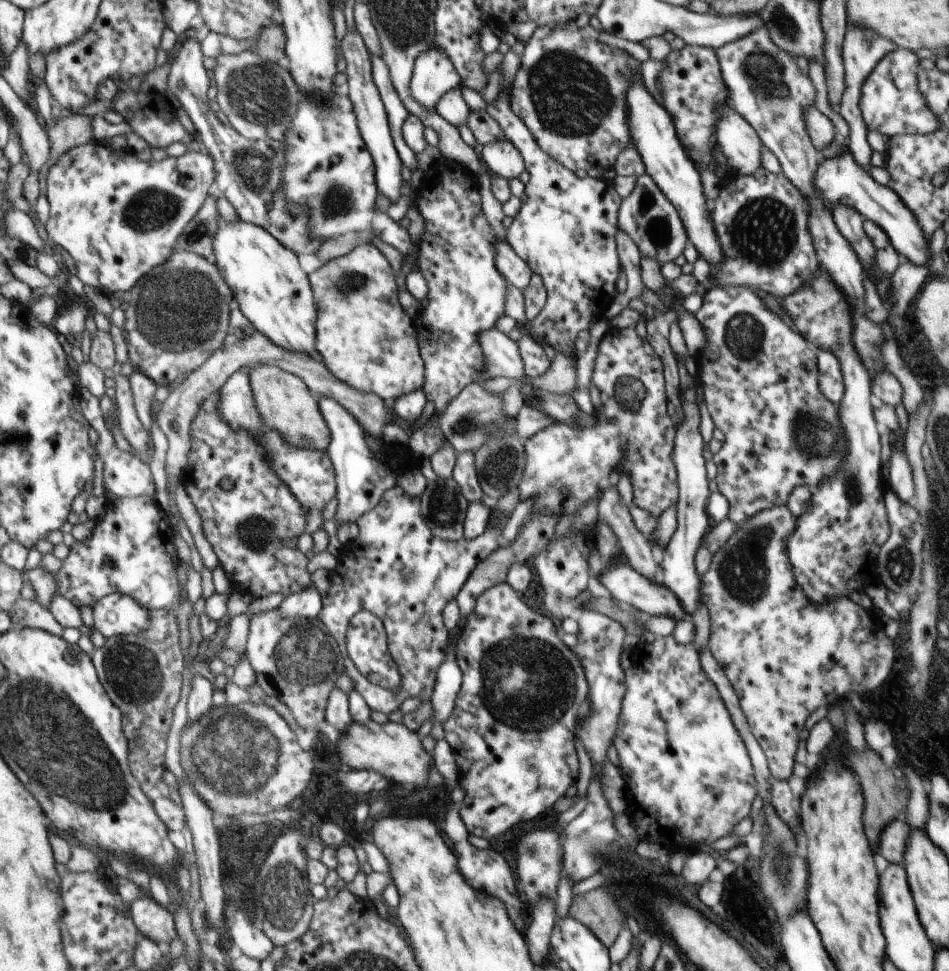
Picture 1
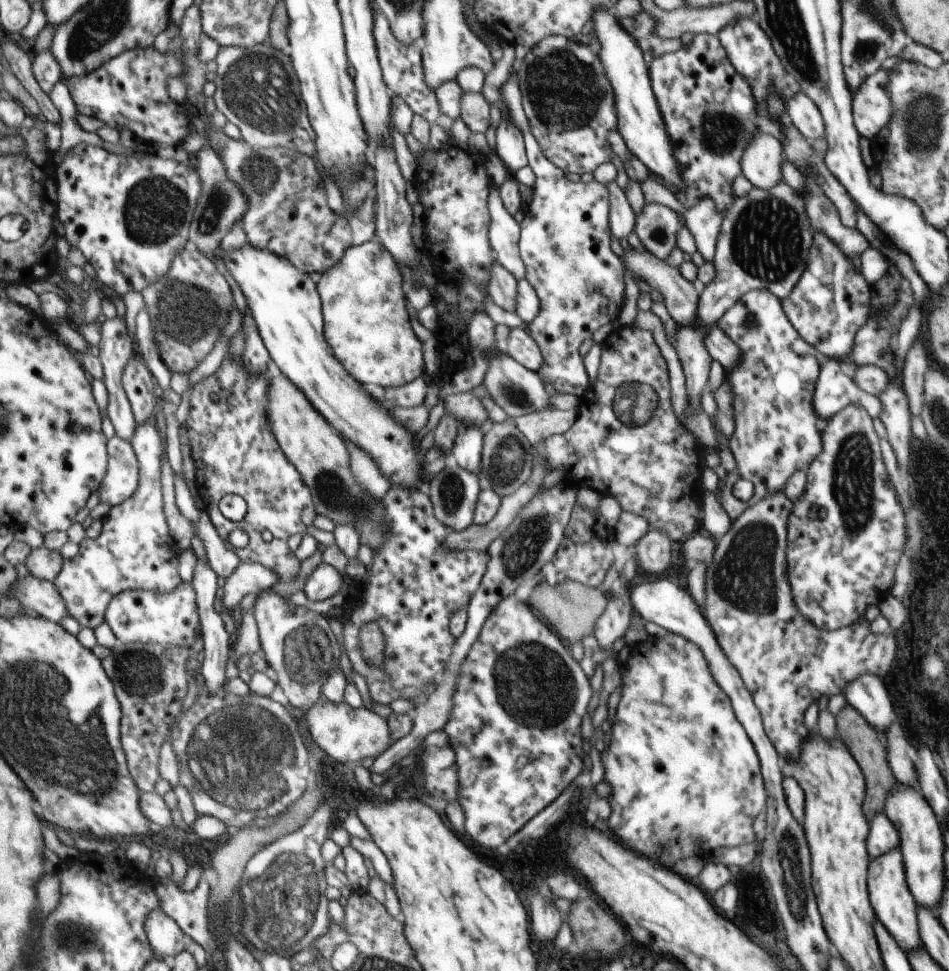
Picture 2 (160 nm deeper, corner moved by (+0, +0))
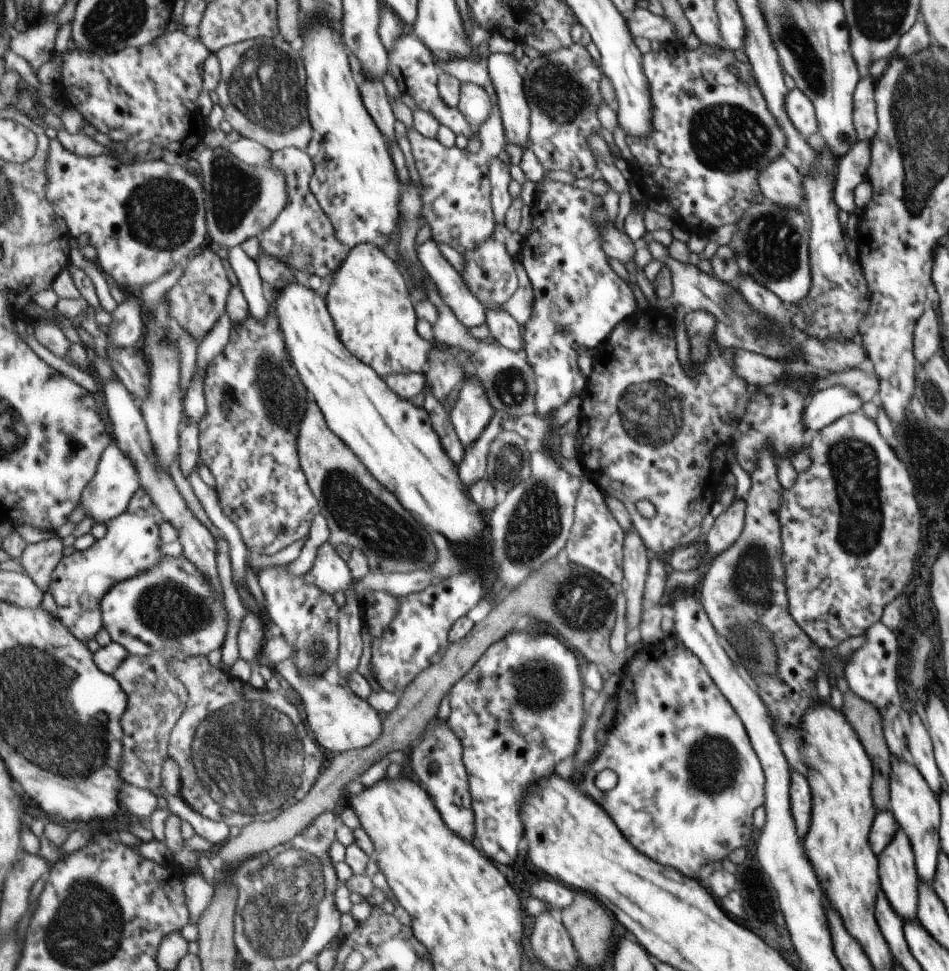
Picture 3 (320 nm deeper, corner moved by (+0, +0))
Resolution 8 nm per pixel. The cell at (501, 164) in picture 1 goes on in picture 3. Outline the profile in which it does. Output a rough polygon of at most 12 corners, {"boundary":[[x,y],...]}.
{"boundary":[[490,53],[486,71],[506,142],[528,137],[522,69]]}

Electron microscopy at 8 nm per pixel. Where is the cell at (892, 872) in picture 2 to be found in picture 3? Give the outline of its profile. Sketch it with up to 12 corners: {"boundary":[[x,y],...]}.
{"boundary":[[897,824],[876,854],[881,894],[903,921],[916,920],[921,880]]}

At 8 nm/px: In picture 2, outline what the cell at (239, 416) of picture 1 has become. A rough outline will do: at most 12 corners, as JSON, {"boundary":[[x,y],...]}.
{"boundary":[[249,306],[244,316],[246,345],[242,360],[252,375],[273,360]]}

